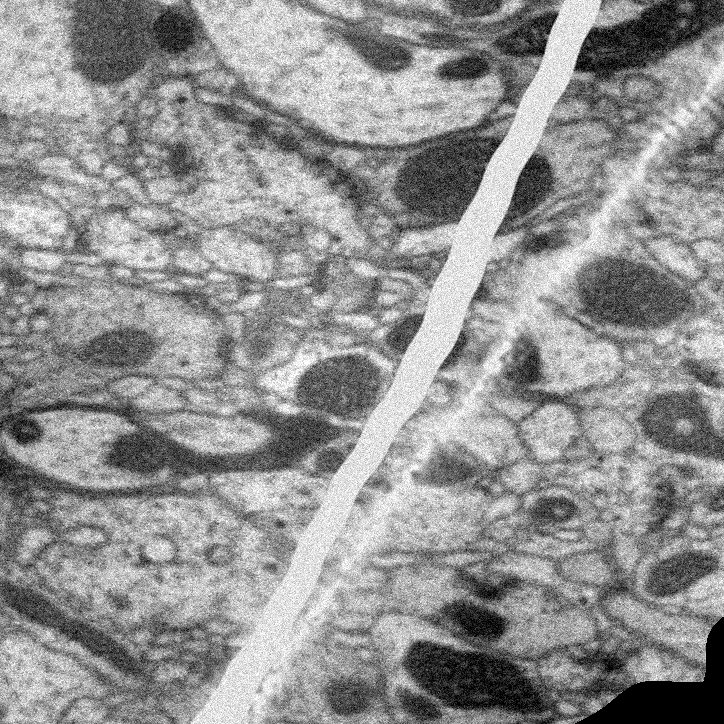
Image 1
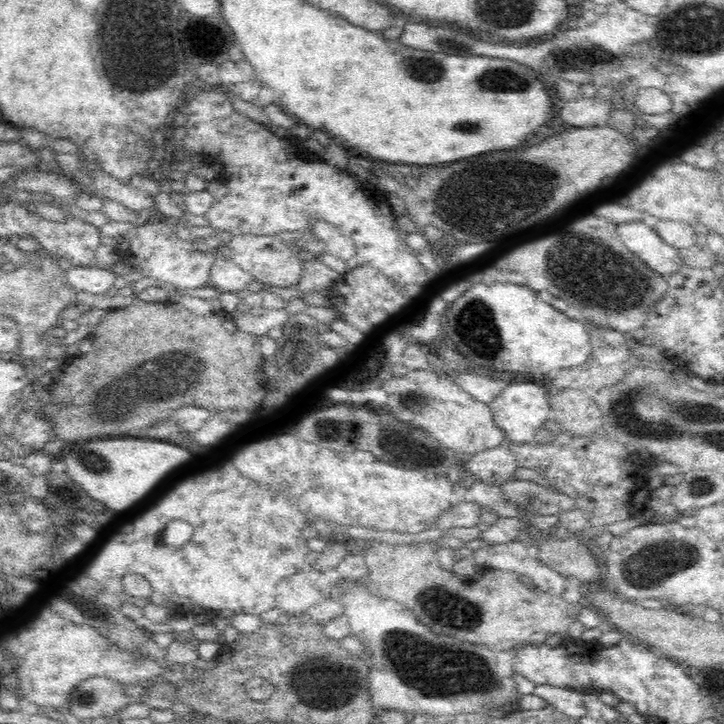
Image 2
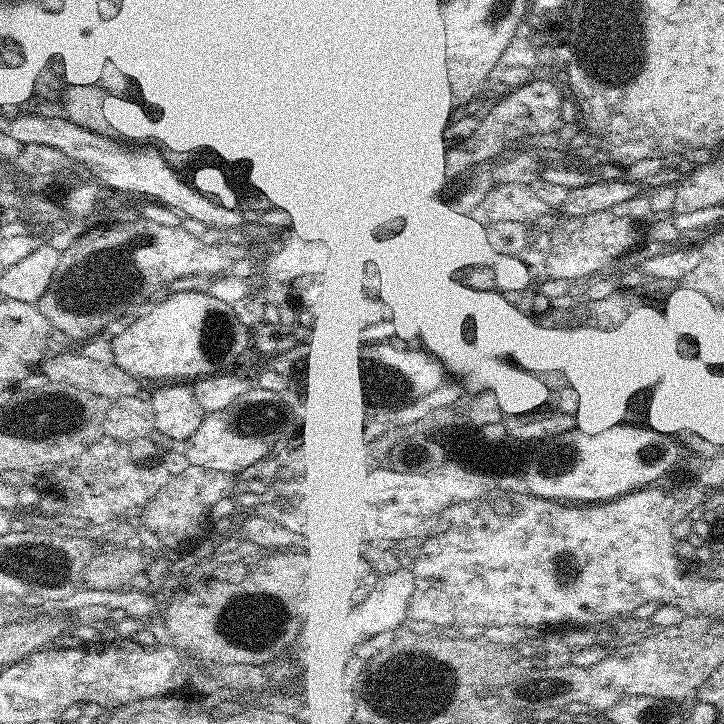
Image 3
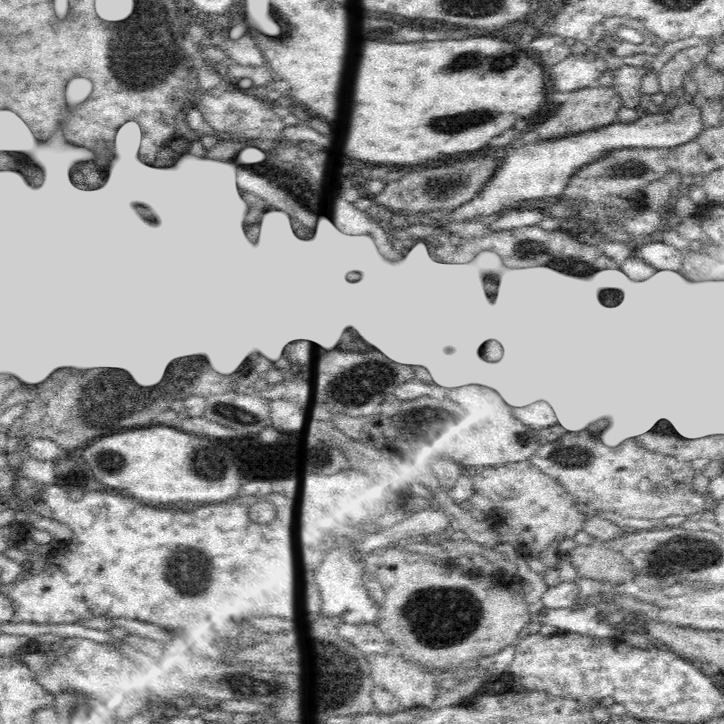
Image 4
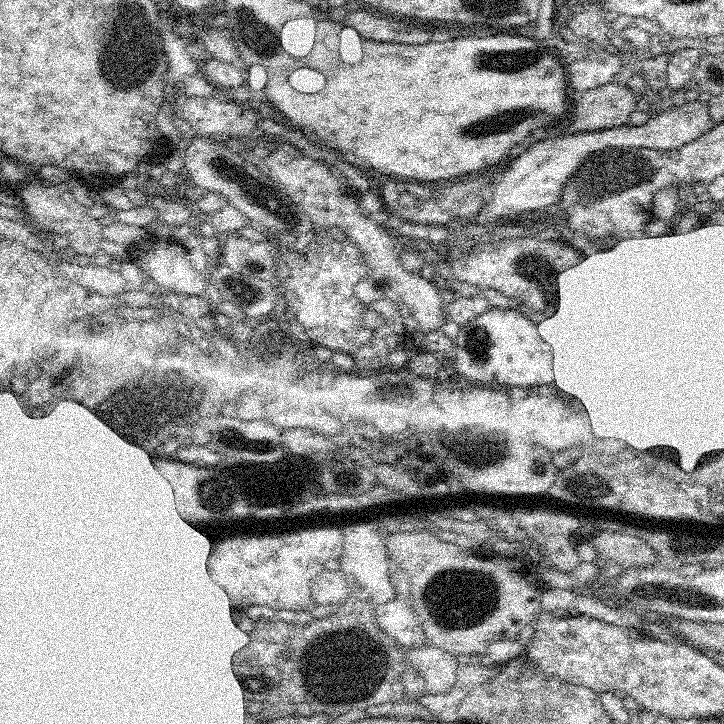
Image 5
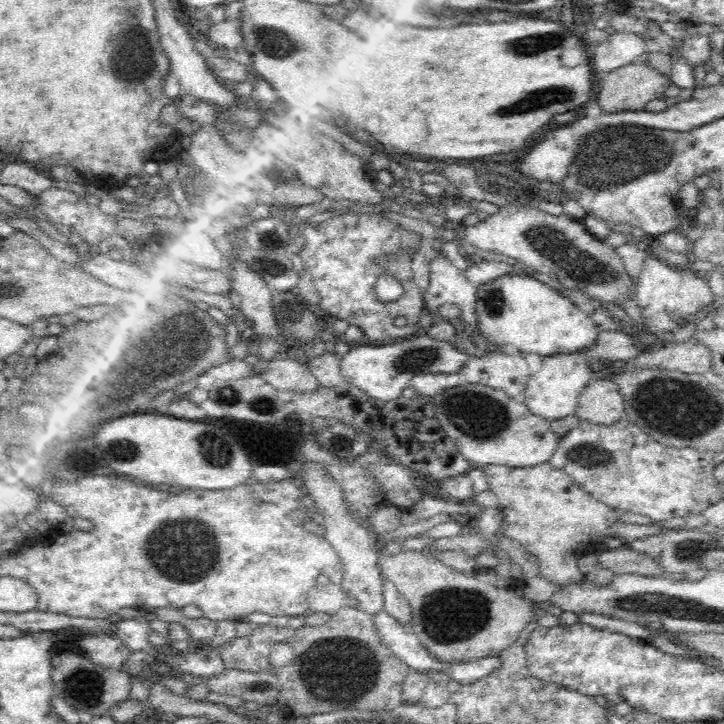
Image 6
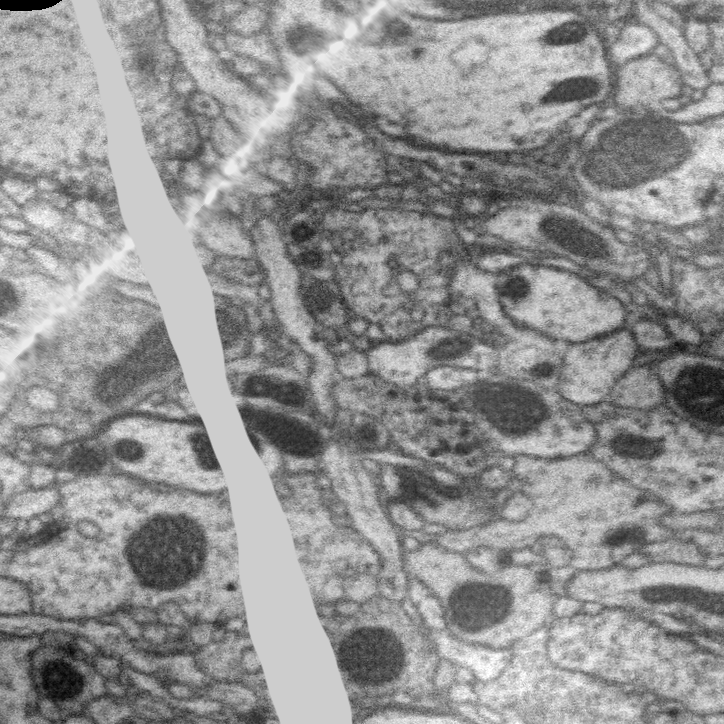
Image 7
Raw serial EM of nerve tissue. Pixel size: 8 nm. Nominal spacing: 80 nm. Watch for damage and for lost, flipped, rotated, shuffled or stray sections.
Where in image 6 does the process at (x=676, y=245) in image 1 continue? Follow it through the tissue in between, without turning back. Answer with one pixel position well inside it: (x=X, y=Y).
(x=664, y=295)

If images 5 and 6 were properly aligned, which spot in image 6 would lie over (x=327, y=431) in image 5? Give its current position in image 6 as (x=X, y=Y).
(x=322, y=396)

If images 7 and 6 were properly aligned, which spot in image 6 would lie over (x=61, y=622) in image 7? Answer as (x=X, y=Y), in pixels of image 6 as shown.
(x=74, y=619)

